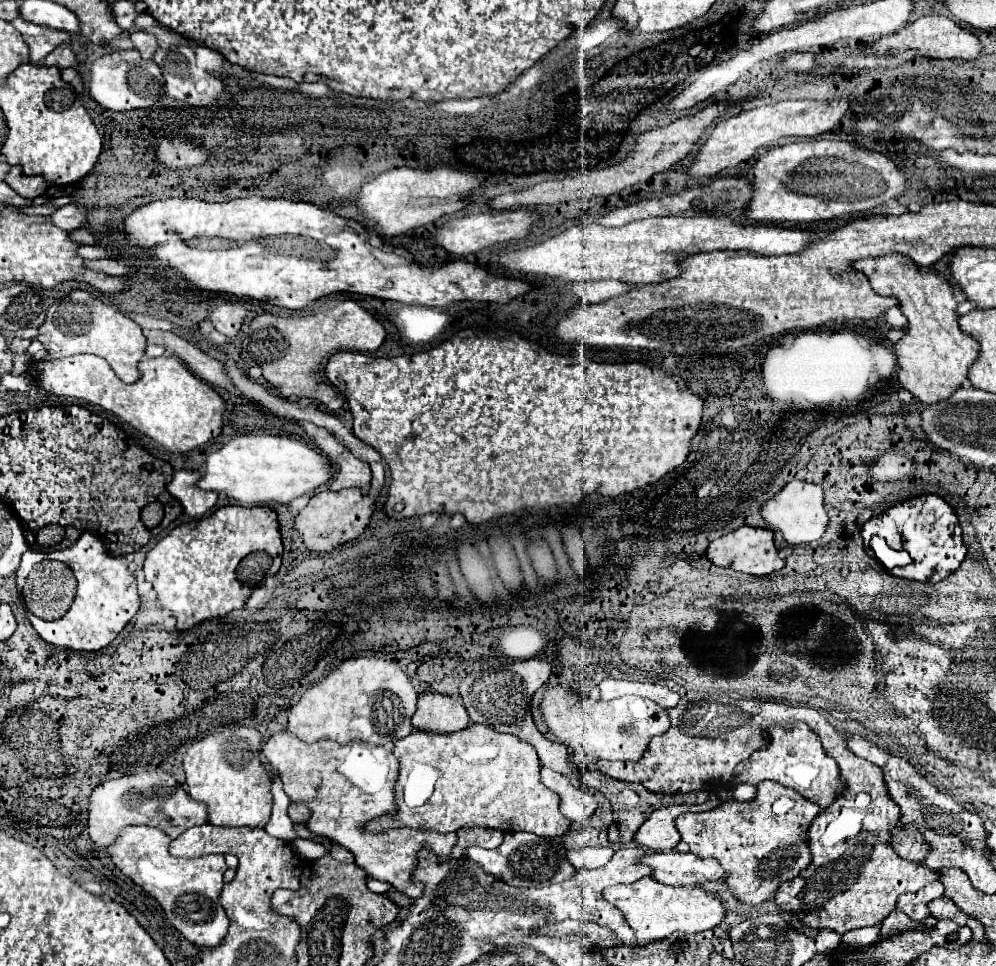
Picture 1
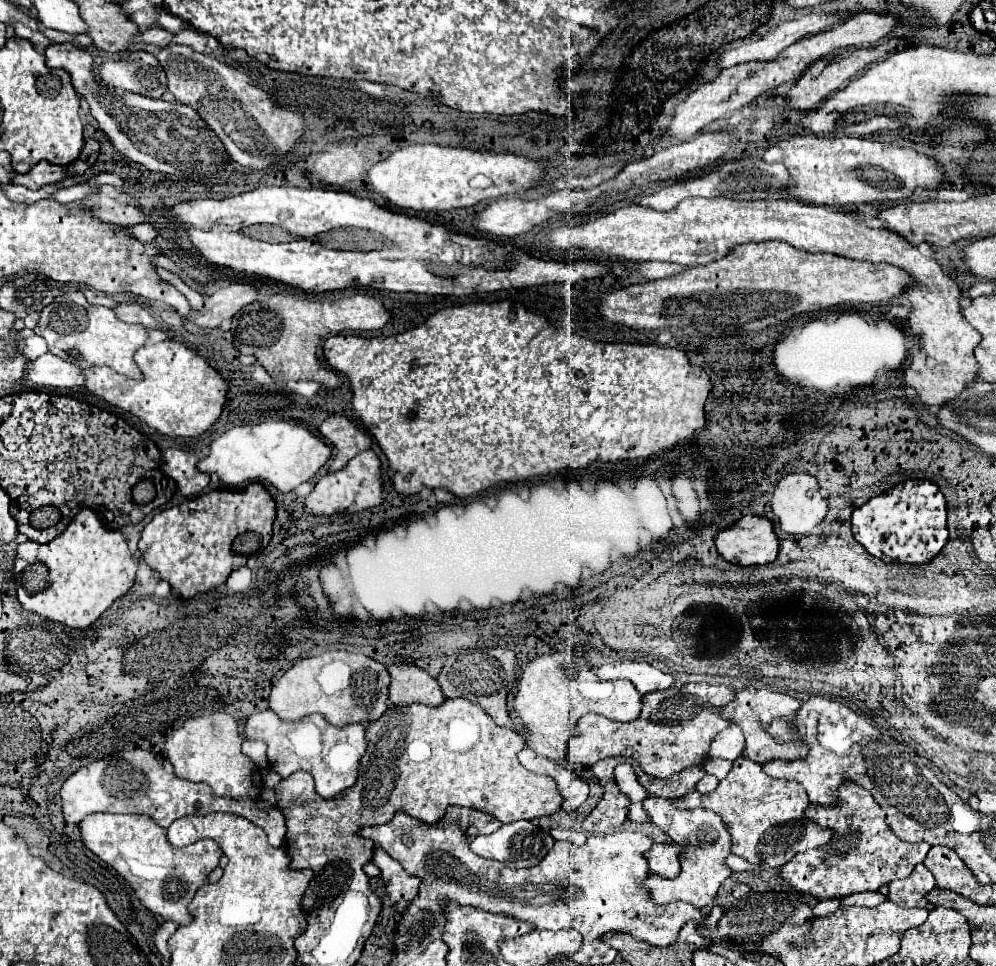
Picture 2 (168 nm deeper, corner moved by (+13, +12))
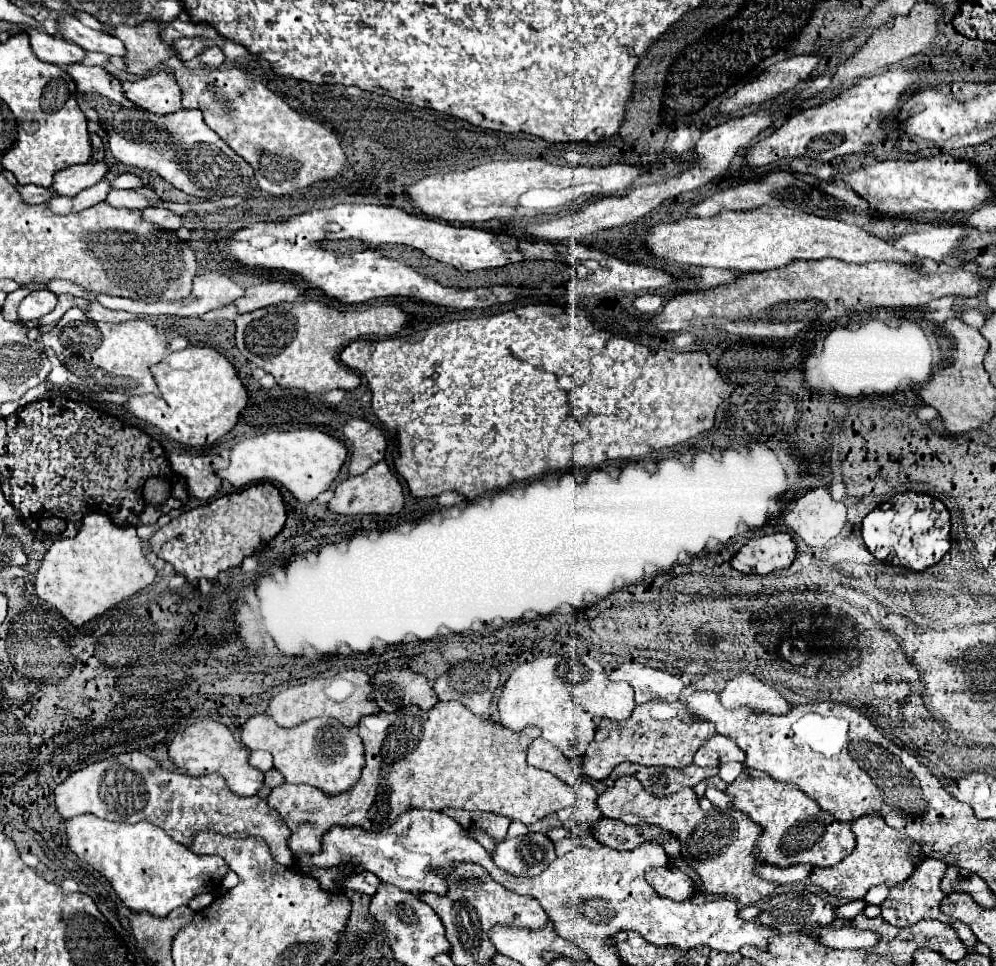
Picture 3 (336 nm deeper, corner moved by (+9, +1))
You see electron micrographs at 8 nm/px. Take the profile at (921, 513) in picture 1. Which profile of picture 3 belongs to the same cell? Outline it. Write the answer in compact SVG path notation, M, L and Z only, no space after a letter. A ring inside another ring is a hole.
M901 492L891 500L891 504L893 506L887 512L877 508L863 518L861 532L867 550L881 562L903 566L913 572L921 572L937 564L951 546L951 522L945 504L919 492Z

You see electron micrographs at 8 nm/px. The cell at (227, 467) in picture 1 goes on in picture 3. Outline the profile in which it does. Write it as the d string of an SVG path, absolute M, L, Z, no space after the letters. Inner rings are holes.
M303 428L293 432L265 432L261 436L237 442L231 448L229 466L217 470L215 474L227 480L237 490L259 482L269 482L287 488L299 502L311 502L317 494L325 492L331 486L345 460L345 444L337 442L333 436L317 428Z

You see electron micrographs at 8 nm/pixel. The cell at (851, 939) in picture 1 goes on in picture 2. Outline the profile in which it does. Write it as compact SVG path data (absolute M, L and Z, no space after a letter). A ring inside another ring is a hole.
M879 891L855 893L851 897L843 897L841 899L841 905L843 907L849 907L849 905L857 905L864 907L876 907L880 903L883 903L887 897L881 895Z

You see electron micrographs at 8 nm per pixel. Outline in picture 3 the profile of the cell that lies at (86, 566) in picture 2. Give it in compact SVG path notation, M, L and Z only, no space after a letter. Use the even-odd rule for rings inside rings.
M95 512L83 518L83 526L75 538L51 544L39 564L33 586L35 598L53 606L73 626L83 626L119 604L125 596L147 588L153 578L155 570L147 564L135 528L119 528L105 514Z

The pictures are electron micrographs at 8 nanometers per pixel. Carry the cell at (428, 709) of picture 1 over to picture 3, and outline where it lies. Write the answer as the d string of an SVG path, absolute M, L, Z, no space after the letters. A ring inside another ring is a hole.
M405 670L377 672L373 686L375 690L371 698L385 712L395 712L401 706L411 706L411 704L427 712L437 704L437 694L423 674L405 672Z

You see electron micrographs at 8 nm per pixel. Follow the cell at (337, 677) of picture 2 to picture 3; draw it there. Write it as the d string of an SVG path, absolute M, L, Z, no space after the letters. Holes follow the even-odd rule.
M343 670L343 672L337 672L335 676L315 678L315 680L307 680L303 684L297 684L297 686L289 686L287 690L279 692L271 700L267 712L281 728L299 726L311 718L321 718L321 716L335 718L343 726L355 728L363 716L371 716L381 710L369 698L369 694L373 692L371 686L373 686L373 678L369 674L365 674L361 670Z

